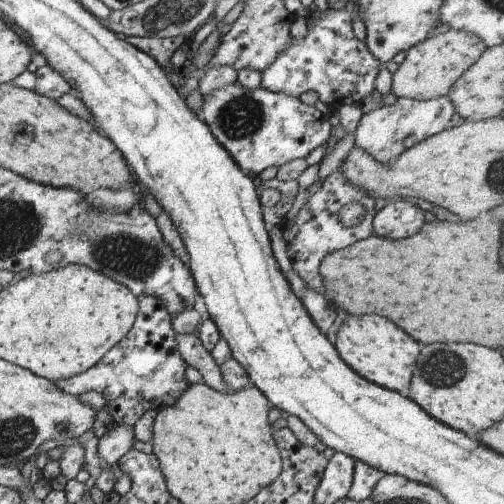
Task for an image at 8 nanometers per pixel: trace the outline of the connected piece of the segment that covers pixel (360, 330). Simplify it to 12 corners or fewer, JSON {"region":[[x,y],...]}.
{"region":[[350,316],[334,346],[366,380],[405,394],[418,342],[382,316]]}

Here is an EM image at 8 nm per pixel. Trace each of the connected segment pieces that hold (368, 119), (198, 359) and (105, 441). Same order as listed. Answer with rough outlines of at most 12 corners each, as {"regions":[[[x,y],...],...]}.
{"regions":[[[448,96],[361,116],[355,147],[388,164],[464,121]],[[176,333],[176,344],[188,365],[220,392],[228,386],[196,334]],[[118,424],[99,438],[97,456],[117,470],[133,448],[134,426]]]}

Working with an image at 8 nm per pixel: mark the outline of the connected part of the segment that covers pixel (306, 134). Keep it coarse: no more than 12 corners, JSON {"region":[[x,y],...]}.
{"region":[[237,82],[201,117],[244,172],[327,143],[327,115]]}

